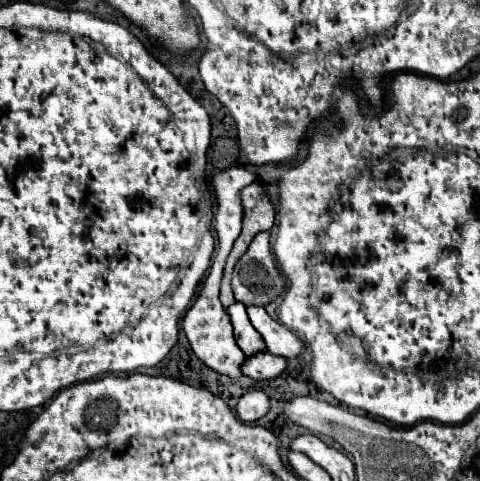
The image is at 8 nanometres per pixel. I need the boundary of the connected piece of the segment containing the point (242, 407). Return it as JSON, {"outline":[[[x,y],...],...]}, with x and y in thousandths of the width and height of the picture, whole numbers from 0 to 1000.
{"outline":[[[525,811],[517,819],[508,819],[496,836],[496,869],[504,877],[533,877],[542,869],[550,869],[563,852],[563,832],[550,815],[542,811]]]}

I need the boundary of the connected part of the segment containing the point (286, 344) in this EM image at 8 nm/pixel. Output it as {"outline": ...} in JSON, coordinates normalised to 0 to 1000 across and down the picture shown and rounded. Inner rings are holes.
{"outline":[[[517,636],[517,653],[525,678],[546,694],[563,736],[579,736],[588,744],[617,744],[638,728],[638,715],[617,703],[613,690],[604,690],[596,678],[567,665],[550,640]]]}

